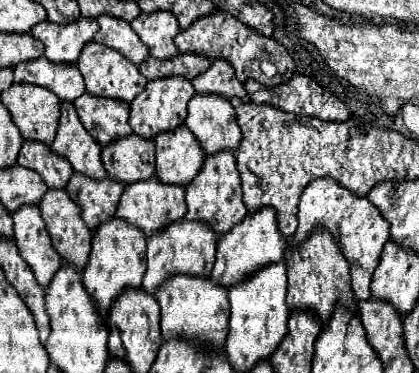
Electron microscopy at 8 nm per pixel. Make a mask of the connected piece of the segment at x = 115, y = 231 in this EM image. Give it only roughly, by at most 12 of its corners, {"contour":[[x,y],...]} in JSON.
{"contour":[[100,223],[84,285],[100,315],[144,277],[144,231]]}

